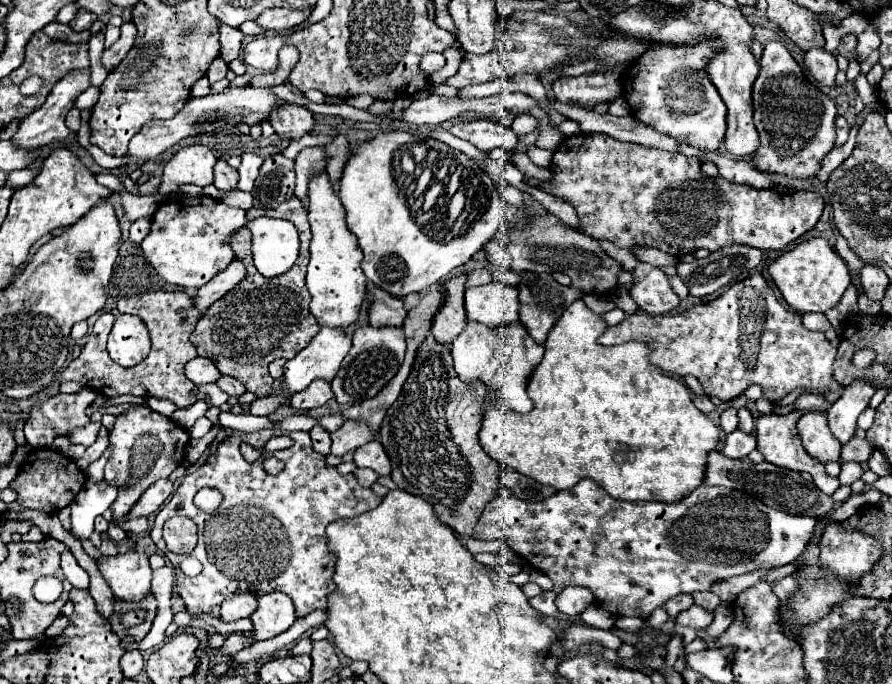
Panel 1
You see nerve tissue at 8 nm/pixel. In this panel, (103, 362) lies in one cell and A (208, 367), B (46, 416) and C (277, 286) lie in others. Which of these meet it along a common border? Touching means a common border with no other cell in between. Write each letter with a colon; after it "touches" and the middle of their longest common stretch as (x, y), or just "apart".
A: touches (185, 373)
B: touches (92, 388)
C: touches (191, 333)

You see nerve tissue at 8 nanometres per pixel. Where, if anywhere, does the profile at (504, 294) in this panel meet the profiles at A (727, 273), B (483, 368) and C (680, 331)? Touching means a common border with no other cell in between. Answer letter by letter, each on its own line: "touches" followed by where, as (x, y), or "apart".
A: apart
B: touches (490, 326)
C: apart

